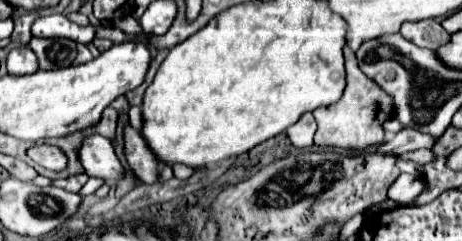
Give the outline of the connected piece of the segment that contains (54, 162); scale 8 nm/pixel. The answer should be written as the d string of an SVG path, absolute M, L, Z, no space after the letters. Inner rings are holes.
M39 144L27 150L29 158L33 158L33 162L41 164L47 170L55 170L61 172L63 168L67 168L67 156L57 148L57 146L49 146L49 144Z

